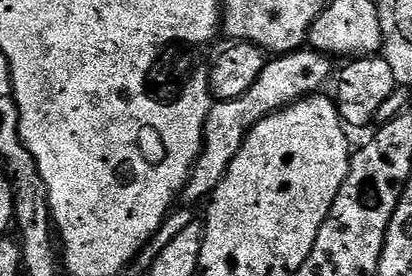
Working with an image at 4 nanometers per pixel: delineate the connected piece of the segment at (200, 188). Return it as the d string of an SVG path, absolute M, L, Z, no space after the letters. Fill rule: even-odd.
M311 49L289 51L287 55L276 55L269 58L264 64L262 73L242 97L222 99L213 102L208 110L204 125L204 143L200 146L200 156L196 158L196 164L188 174L188 183L185 184L182 199L185 204L196 205L196 202L207 200L216 186L222 181L222 177L228 171L234 157L240 152L240 146L244 144L249 132L258 121L262 121L267 115L273 115L282 107L288 107L291 103L297 103L309 95L315 95L321 90L324 82L329 82L334 67L331 67L329 56L322 55Z

